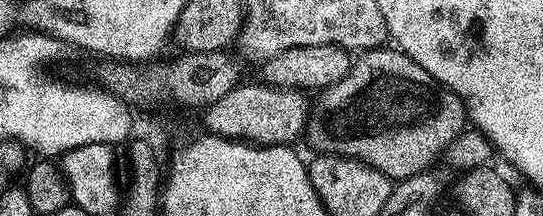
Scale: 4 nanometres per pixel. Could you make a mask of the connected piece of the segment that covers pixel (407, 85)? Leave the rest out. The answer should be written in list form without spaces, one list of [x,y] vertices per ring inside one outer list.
[[[382,47],[380,49],[366,49],[354,60],[352,67],[347,71],[347,75],[343,79],[339,79],[339,83],[335,83],[330,89],[324,90],[320,94],[321,103],[316,104],[315,116],[312,118],[311,124],[307,129],[307,137],[313,140],[313,145],[322,154],[335,153],[338,157],[356,157],[357,160],[367,163],[371,167],[375,167],[375,171],[379,171],[383,175],[387,175],[389,180],[396,183],[406,181],[408,177],[414,177],[420,173],[432,170],[433,165],[452,144],[453,140],[465,132],[467,128],[467,114],[465,112],[465,104],[455,96],[450,89],[440,85],[439,82],[431,75],[427,75],[427,71],[423,71],[423,67],[419,67],[419,63],[415,63],[405,53],[396,47]]]

